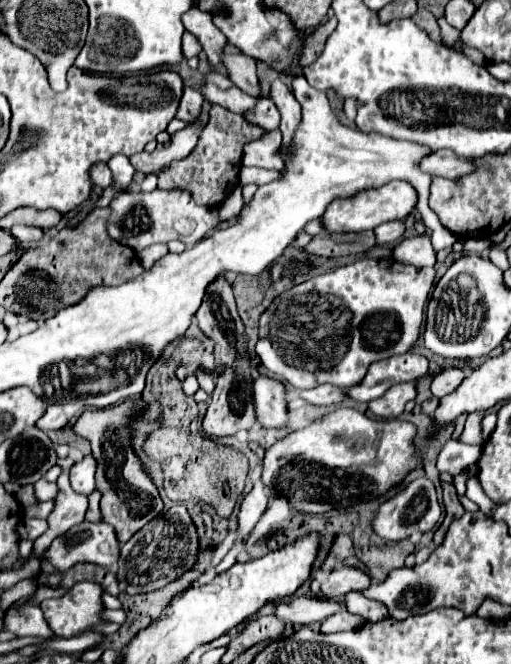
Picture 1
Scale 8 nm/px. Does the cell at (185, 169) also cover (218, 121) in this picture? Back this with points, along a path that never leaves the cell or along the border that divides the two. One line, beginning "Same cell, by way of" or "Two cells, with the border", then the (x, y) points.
Same cell, by way of (201, 144)

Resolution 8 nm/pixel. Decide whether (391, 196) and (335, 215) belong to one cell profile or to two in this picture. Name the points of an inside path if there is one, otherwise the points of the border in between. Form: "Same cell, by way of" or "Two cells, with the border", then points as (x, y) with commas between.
Same cell, by way of (364, 209)

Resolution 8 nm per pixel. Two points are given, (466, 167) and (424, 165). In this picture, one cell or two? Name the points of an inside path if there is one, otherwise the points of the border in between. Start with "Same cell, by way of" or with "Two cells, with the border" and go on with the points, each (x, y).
Same cell, by way of (445, 164)

